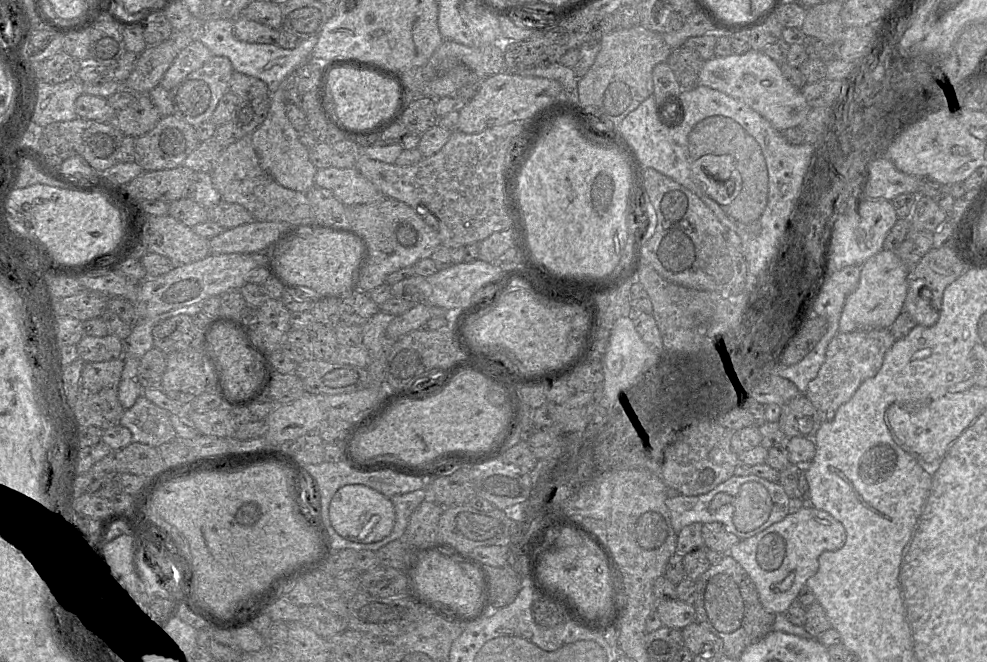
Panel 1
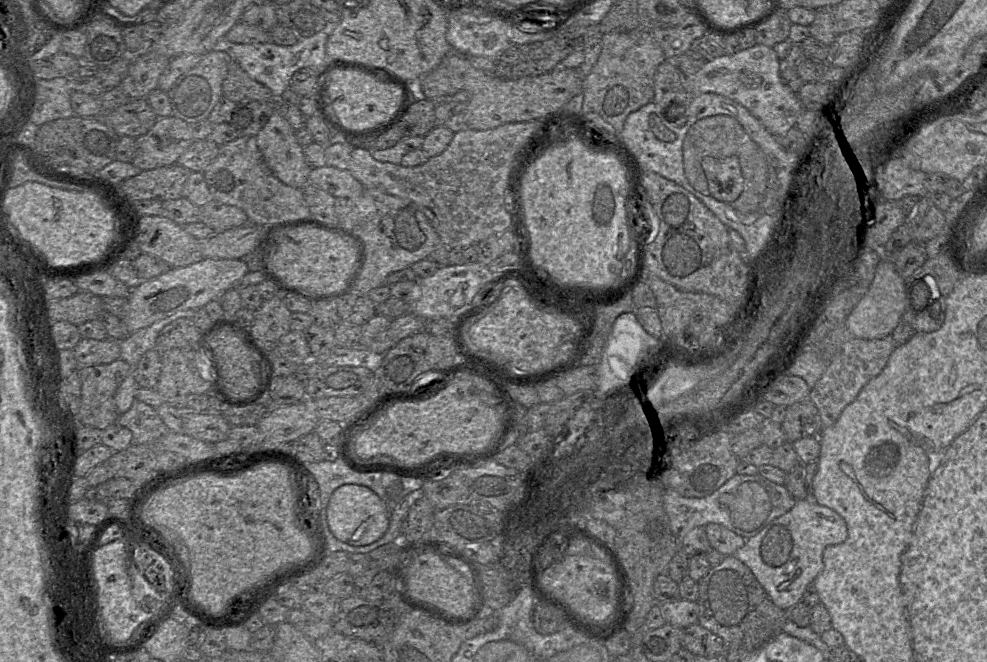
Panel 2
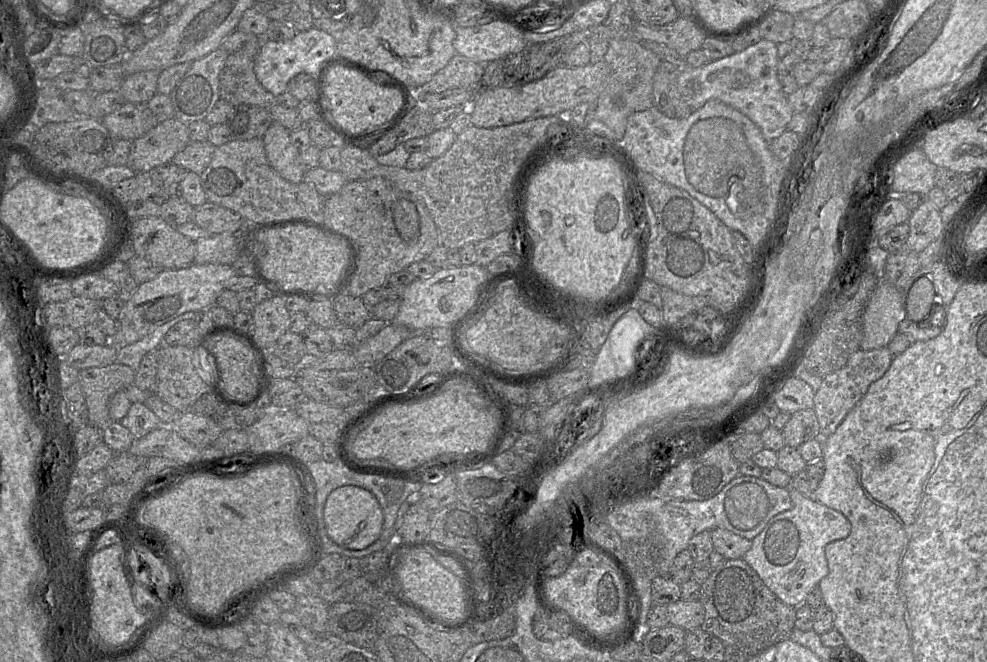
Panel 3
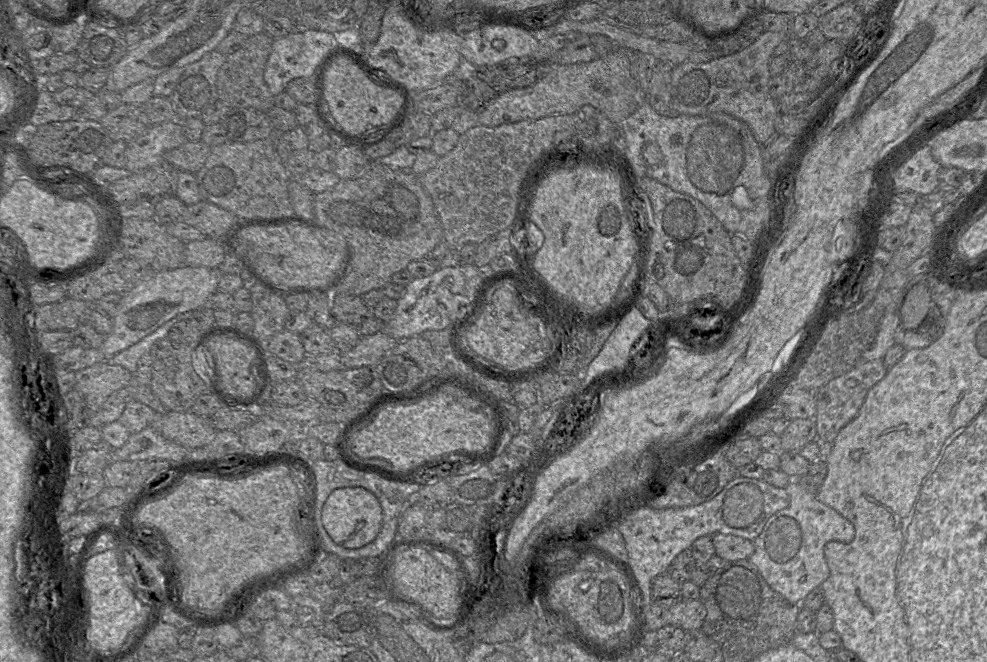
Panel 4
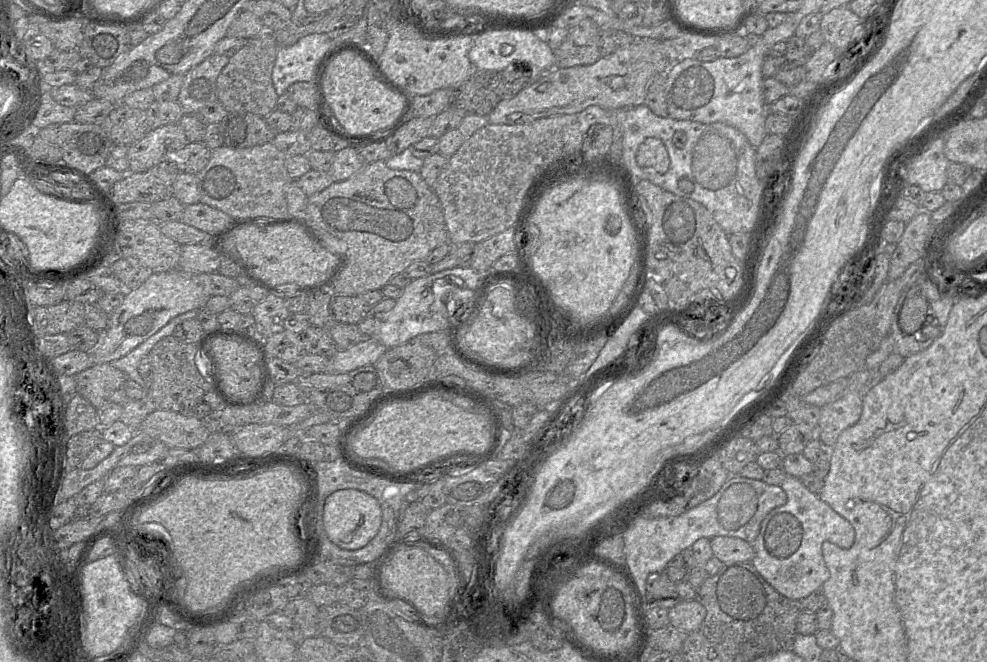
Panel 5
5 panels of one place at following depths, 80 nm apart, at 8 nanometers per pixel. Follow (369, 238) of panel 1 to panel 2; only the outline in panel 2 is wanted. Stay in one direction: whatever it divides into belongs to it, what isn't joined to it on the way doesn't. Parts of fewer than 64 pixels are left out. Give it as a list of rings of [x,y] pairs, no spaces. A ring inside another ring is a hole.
[[[364,189],[357,197],[336,199],[336,214],[336,225],[356,236],[364,246],[364,264],[353,287],[358,294],[368,294],[383,285],[388,275],[427,259],[441,245],[438,233],[420,206],[384,189]]]

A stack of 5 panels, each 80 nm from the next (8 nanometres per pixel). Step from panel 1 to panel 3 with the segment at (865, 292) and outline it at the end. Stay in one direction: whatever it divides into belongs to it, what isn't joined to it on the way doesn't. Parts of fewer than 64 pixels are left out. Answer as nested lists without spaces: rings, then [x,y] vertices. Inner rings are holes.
[[[882,278],[861,315],[863,339],[860,348],[875,350],[887,347],[899,332],[904,318],[902,290]]]

